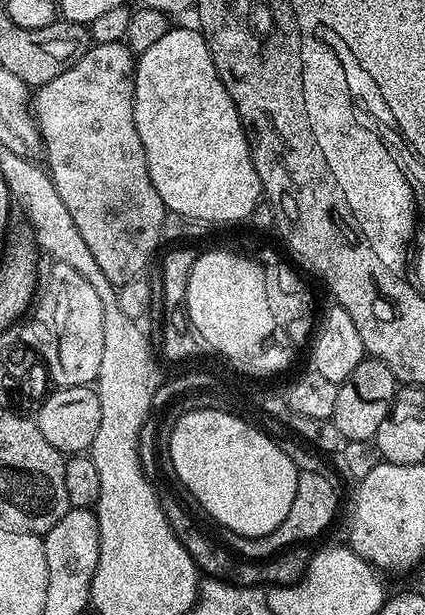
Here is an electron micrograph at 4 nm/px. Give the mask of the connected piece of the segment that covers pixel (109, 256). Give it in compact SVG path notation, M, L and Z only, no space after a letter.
M121 40L102 41L99 45L97 42L91 44L82 58L72 67L68 67L68 71L64 71L64 75L56 75L56 79L37 86L32 93L34 122L38 124L38 136L40 138L41 148L43 150L46 148L45 168L50 174L50 178L60 195L60 199L64 199L64 207L68 207L72 219L76 222L76 227L80 231L80 236L84 238L84 243L88 243L88 247L91 249L96 263L100 263L100 271L104 271L104 275L108 275L108 279L115 287L124 286L134 277L143 276L144 270L142 268L149 263L150 256L154 253L154 248L160 245L162 241L161 223L164 222L164 217L167 212L166 204L160 199L156 187L152 187L152 179L148 175L148 163L144 159L144 143L140 143L140 135L136 131L136 119L134 118L135 64L135 54L131 53L130 48Z

